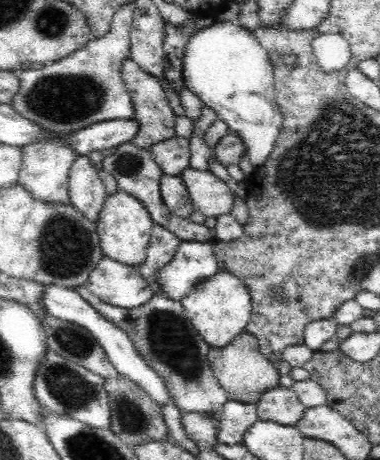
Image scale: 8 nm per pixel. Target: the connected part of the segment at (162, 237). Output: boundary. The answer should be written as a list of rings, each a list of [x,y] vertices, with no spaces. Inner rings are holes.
[[[154,224],[150,237],[150,244],[147,246],[146,260],[136,268],[139,273],[154,287],[157,292],[155,273],[171,259],[180,239],[171,233],[166,227]]]

